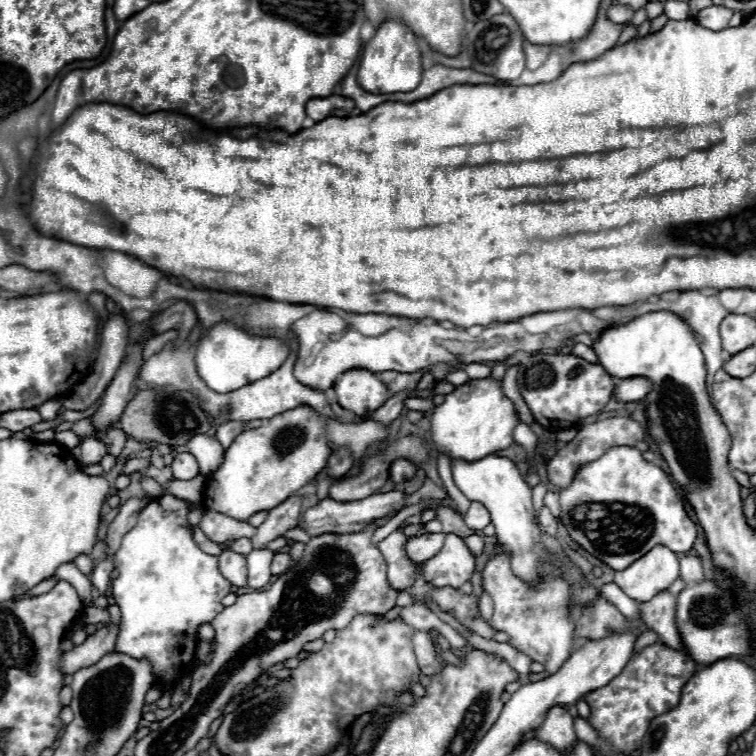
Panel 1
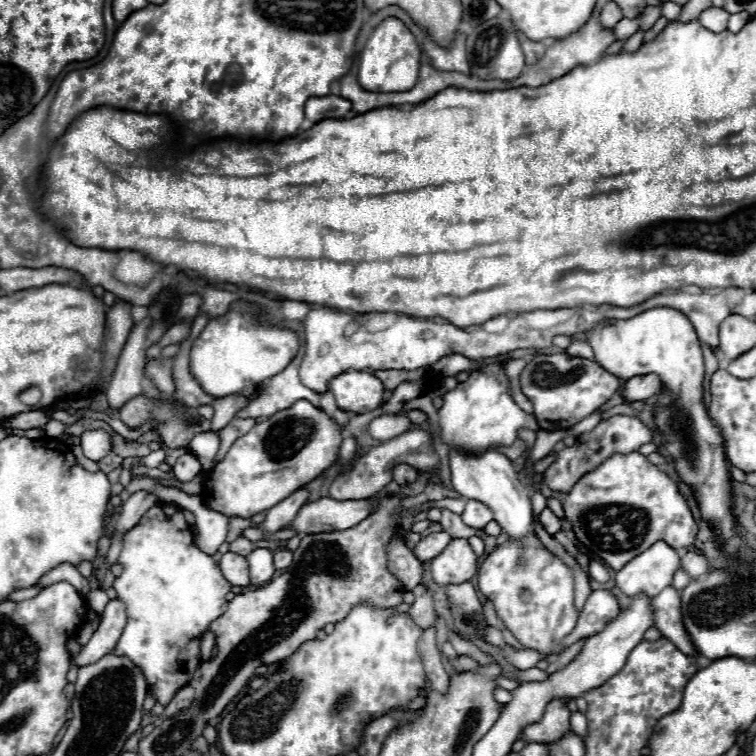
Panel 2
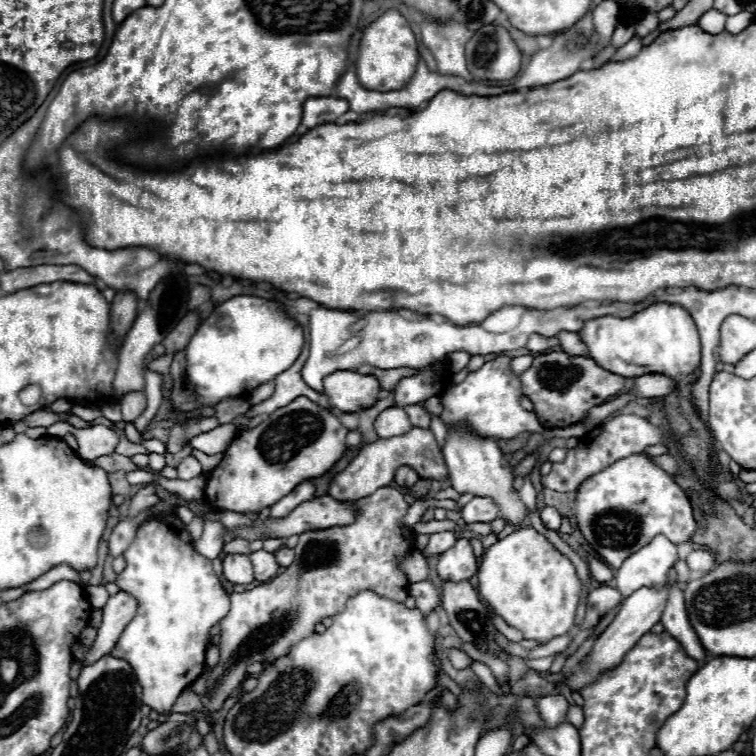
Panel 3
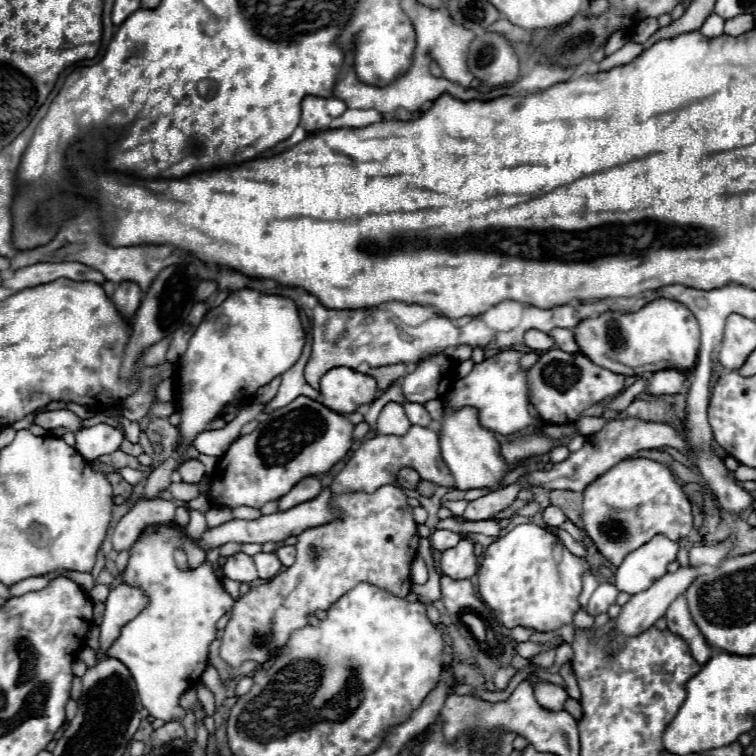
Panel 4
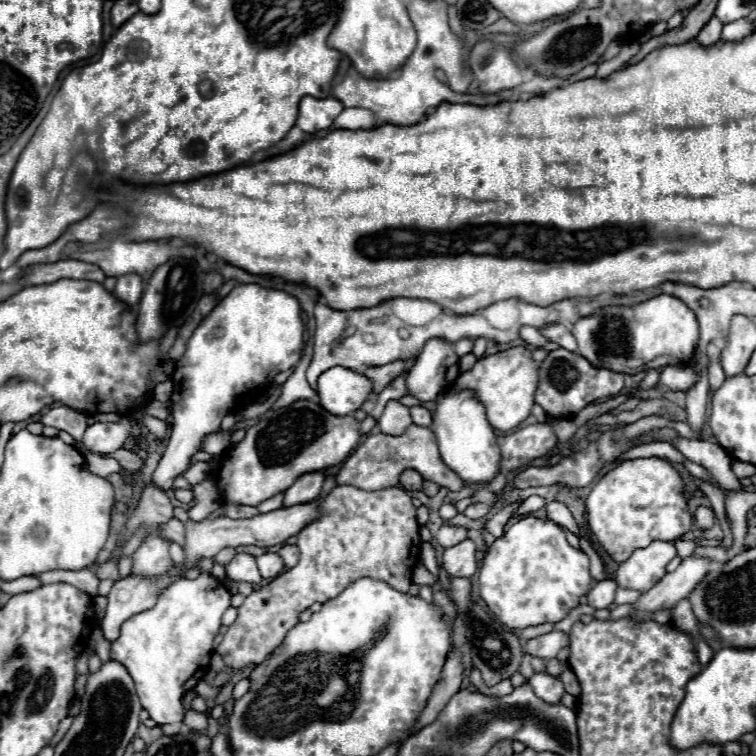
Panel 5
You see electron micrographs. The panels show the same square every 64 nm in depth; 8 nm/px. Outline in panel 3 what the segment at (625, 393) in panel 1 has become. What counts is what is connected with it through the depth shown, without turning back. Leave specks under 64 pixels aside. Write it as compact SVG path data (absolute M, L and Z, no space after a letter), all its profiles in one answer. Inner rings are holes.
M644 374L634 378L634 386L636 386L636 396L660 398L670 394L676 388L676 382L664 374Z

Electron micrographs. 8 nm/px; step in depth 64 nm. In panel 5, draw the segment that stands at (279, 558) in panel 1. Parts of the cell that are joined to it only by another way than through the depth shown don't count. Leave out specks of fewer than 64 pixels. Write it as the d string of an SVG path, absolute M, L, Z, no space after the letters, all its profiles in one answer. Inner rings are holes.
M286 544L280 552L278 552L286 564L286 568L292 568L298 564L298 558L300 558L300 550L296 544Z

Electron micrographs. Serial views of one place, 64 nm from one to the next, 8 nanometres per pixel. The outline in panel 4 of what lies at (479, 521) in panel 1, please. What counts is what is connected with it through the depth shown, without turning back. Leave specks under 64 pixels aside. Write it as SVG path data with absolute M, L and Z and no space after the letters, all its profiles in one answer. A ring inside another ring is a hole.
M516 482L516 484L508 486L506 490L500 490L500 492L488 494L488 496L482 496L482 498L478 498L478 500L472 500L472 502L466 506L466 510L464 510L462 516L464 516L466 520L472 520L472 522L476 522L476 520L490 520L490 518L494 518L500 510L508 508L508 506L514 502L514 498L518 496L520 488L522 488L520 482Z

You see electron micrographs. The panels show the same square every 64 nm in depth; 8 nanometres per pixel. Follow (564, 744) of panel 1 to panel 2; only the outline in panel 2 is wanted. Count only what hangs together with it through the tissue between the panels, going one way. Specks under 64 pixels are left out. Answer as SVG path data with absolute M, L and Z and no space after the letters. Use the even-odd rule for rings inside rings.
M552 700L546 704L544 716L538 724L530 724L522 736L528 742L554 742L570 730L570 710L562 700Z

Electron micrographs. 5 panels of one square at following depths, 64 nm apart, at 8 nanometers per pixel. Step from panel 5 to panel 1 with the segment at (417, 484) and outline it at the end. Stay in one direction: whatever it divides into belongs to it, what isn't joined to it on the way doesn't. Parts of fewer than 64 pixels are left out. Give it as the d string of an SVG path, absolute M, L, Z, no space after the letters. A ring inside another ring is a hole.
M396 460L390 466L390 478L394 482L404 482L404 480L412 480L416 474L416 466L410 464L408 460Z

